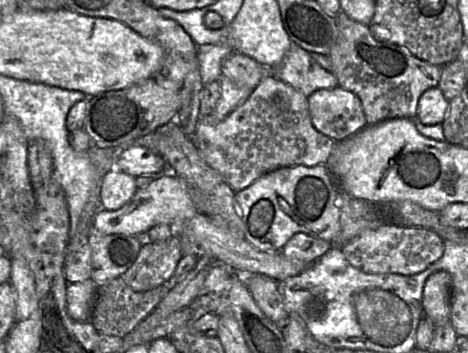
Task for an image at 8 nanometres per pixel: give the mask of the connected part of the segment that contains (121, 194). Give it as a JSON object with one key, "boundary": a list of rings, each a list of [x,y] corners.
{"boundary":[[[113,169],[101,180],[100,201],[108,211],[116,211],[131,200],[138,187],[136,178],[127,173]]]}

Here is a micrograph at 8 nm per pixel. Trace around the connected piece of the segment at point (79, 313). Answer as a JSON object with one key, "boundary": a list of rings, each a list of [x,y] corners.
{"boundary":[[[91,280],[69,283],[67,286],[67,308],[76,321],[90,321],[97,285]]]}

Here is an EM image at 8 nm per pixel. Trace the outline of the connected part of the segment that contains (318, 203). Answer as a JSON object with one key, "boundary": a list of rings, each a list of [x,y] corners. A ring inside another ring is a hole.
{"boundary":[[[296,165],[277,168],[256,179],[247,188],[235,192],[234,198],[244,226],[244,238],[261,251],[281,251],[297,233],[307,233],[333,241],[340,232],[340,209],[336,205],[339,189],[335,187],[326,165]]]}

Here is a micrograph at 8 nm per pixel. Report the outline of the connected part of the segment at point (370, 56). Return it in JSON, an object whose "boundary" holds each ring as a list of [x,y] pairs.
{"boundary":[[[340,11],[337,16],[337,26],[340,37],[328,55],[330,71],[336,76],[340,87],[359,97],[367,124],[373,125],[394,118],[416,117],[420,96],[427,89],[438,86],[443,66],[421,60],[403,46],[378,40],[369,25],[354,21],[343,11]]]}

